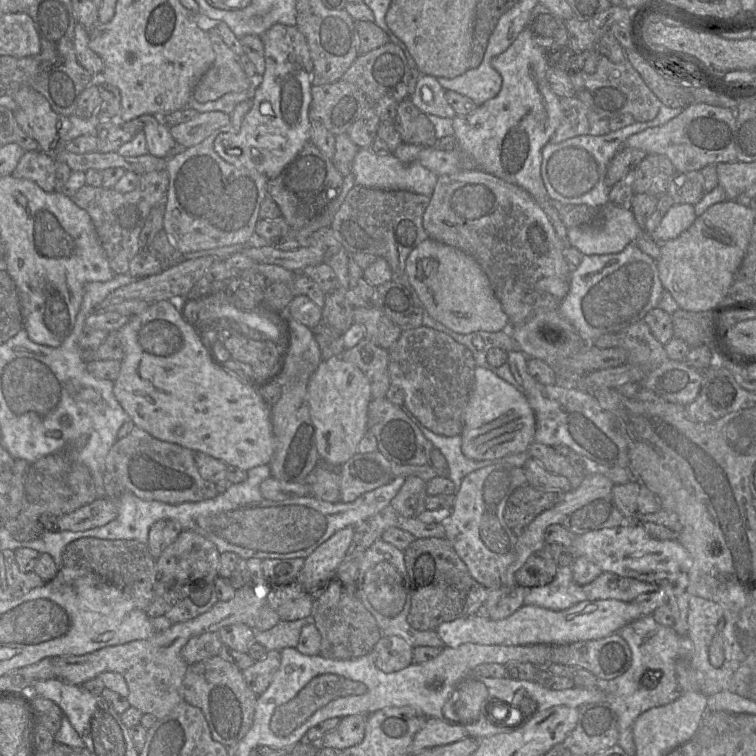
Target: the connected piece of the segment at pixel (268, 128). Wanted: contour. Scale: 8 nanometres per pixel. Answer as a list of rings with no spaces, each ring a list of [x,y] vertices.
[[[274,24],[260,37],[264,44],[265,72],[254,92],[252,108],[245,115],[240,131],[219,134],[214,149],[226,162],[254,169],[270,180],[310,141],[313,61],[307,41],[296,26]]]

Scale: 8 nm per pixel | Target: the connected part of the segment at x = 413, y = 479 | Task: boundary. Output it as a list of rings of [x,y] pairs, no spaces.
[[[407,476],[400,490],[392,499],[390,505],[397,511],[400,517],[417,518],[426,510],[427,498],[426,483],[417,476]]]

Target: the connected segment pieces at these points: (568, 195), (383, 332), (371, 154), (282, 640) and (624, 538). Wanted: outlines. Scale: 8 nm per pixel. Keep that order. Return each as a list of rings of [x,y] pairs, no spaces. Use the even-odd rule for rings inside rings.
[[[664,104],[658,115],[651,121],[634,122],[617,131],[601,136],[581,135],[560,143],[547,143],[542,149],[541,176],[552,201],[562,204],[603,207],[609,202],[610,188],[606,183],[608,165],[622,148],[628,137],[647,128],[662,126],[678,116],[684,108],[671,108]]]
[[[354,307],[353,320],[364,327],[365,338],[386,350],[395,344],[403,332],[401,327],[393,323],[376,307]]]
[[[371,148],[359,149],[353,161],[352,173],[358,185],[385,190],[404,190],[429,197],[433,194],[438,179],[436,174],[422,166],[418,161],[404,163],[393,153],[378,154]]]
[[[310,619],[280,620],[273,628],[267,631],[255,631],[254,639],[264,646],[267,651],[294,648],[298,644],[302,627],[309,622]]]
[[[627,521],[623,525],[618,526],[618,527],[603,528],[603,529],[585,533],[581,536],[576,536],[570,548],[573,551],[575,557],[582,556],[582,557],[587,558],[589,561],[595,563],[601,569],[602,572],[611,572],[618,576],[635,578],[640,581],[658,585],[659,589],[662,589],[666,593],[668,597],[668,604],[669,604],[669,597],[680,596],[686,590],[687,585],[688,585],[688,571],[691,567],[691,555],[685,549],[685,547],[678,540],[655,539],[643,527],[632,524]]]

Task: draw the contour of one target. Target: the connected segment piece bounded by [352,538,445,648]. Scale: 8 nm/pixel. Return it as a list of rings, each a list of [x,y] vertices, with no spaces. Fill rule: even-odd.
[[[377,539],[360,557],[352,596],[363,609],[374,617],[382,636],[401,637],[413,648],[419,646],[445,647],[435,630],[420,631],[408,624],[407,616],[411,596],[404,554],[403,551],[383,539]]]

